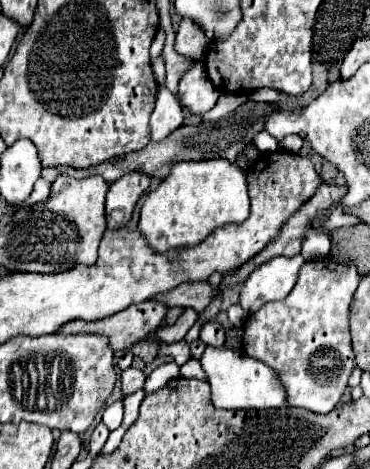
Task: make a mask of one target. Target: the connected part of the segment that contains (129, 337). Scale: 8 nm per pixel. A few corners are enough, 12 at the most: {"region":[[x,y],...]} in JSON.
{"region":[[145,300],[101,322],[67,322],[61,334],[107,334],[111,348],[165,324],[167,306]]}

